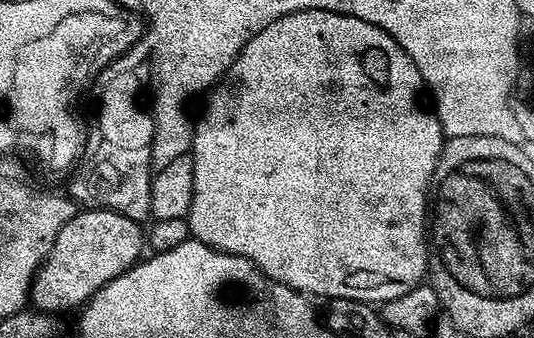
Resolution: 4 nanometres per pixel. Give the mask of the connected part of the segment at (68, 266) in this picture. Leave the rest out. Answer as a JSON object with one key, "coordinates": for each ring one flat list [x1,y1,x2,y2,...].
{"coordinates":[[84,208,71,215,30,283,31,305,45,312,83,307,102,287,110,284,110,280,122,276,122,272,141,261,145,251,140,229,141,223,114,210]]}

